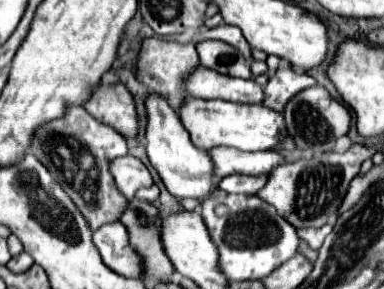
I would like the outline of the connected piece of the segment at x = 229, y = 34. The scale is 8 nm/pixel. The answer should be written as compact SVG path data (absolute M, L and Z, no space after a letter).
M218 25L218 27L212 27L212 29L206 29L204 33L196 35L192 39L192 43L200 43L202 39L220 39L232 47L236 47L246 59L250 59L250 45L248 41L242 37L242 31L238 27L232 27L232 25Z

